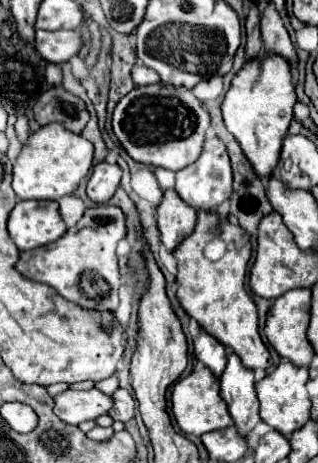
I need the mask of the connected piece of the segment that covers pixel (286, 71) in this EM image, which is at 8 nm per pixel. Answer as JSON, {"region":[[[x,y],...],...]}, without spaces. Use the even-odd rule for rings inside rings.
{"region":[[[264,53],[262,61],[248,61],[246,67],[232,79],[222,103],[222,117],[260,179],[268,179],[280,161],[280,145],[290,127],[294,103],[296,93],[292,69],[288,61],[278,55]]]}

